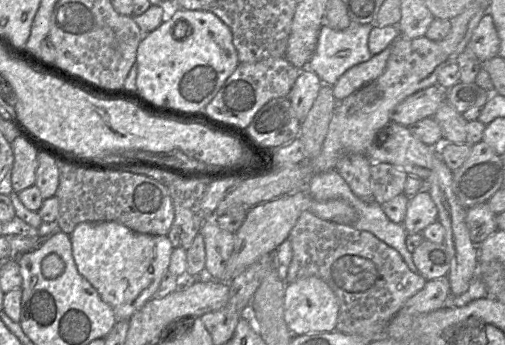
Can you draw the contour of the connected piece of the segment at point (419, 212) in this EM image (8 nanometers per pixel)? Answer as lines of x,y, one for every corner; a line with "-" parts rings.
418,192
410,197
406,216
402,223
407,233
422,233
438,220
438,209
429,192

